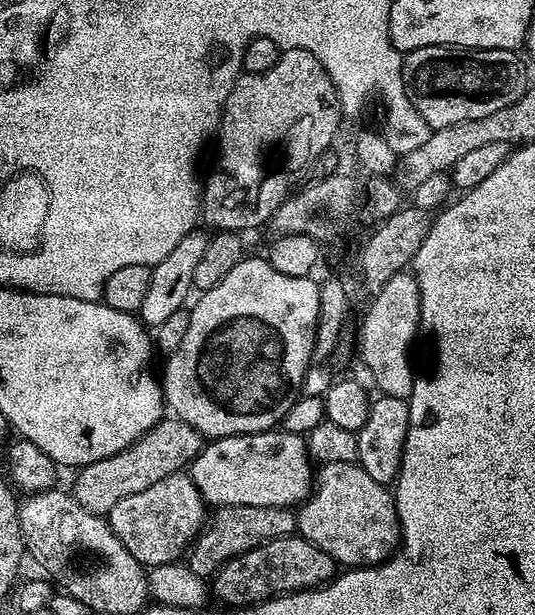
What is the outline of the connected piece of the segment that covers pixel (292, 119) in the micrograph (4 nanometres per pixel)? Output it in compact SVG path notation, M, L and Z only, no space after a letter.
M283 50L279 53L276 64L272 64L272 68L268 68L268 72L263 74L241 73L235 80L234 87L228 93L227 102L223 106L222 121L219 123L216 133L216 142L218 140L218 174L210 174L204 178L202 187L202 208L200 218L203 223L207 222L213 229L218 232L247 232L246 230L254 230L265 227L264 218L273 212L272 208L278 204L278 196L282 186L272 186L276 182L280 182L284 176L274 176L274 174L282 174L282 170L294 170L300 168L307 159L314 158L319 150L328 150L335 145L334 137L338 134L338 125L344 121L342 107L338 103L338 89L332 84L332 80L328 76L328 72L324 68L324 64L320 64L320 60L316 60L316 56L312 56L312 52L304 52L303 50Z

